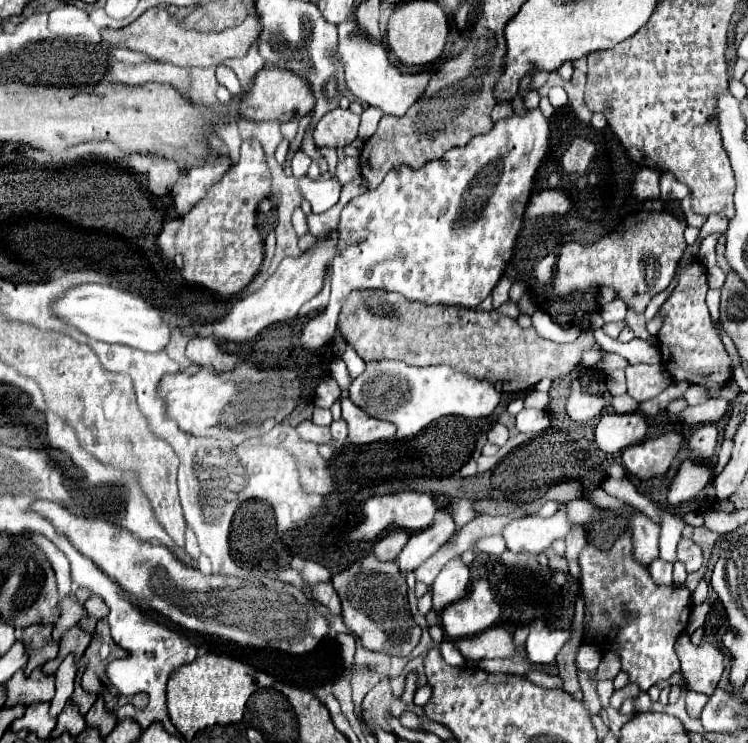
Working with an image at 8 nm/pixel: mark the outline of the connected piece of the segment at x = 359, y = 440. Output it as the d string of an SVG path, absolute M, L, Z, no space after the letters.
M345 399L341 403L343 419L348 427L348 442L355 445L367 445L375 441L389 441L395 435L395 425L389 421L379 421L369 417L363 409Z

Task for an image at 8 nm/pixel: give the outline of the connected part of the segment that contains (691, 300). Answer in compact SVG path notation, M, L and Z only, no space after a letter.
M695 259L691 263L679 263L677 267L677 285L671 297L663 303L661 315L663 325L657 333L659 351L663 355L663 365L675 381L685 381L689 385L699 385L707 391L707 397L713 397L731 381L731 359L725 351L719 335L715 333L709 309L705 305L707 295L707 273L705 265Z

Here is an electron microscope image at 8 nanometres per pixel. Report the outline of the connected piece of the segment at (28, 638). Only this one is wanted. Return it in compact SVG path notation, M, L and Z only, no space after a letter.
M31 625L23 631L23 641L29 653L27 669L25 673L31 673L35 667L41 667L47 659L53 659L59 651L59 643L53 641L51 637L53 625Z

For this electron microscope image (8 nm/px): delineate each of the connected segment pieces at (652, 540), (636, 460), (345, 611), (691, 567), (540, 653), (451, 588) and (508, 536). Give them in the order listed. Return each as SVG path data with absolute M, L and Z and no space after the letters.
M615 511L615 515L621 515L629 521L629 527L633 529L633 555L639 563L649 565L651 561L655 561L659 557L659 525L655 525L647 515L643 513L619 513Z
M667 431L655 439L645 439L623 451L623 467L639 479L661 477L669 471L675 455L681 449L681 443L683 435L675 431Z
M373 553L353 563L333 577L333 587L341 597L343 623L359 637L365 649L407 657L419 643L417 623L407 603L407 583L397 561L379 561Z
M681 539L677 553L679 553L679 561L685 565L687 573L697 571L703 563L703 549L697 543L693 543L691 539Z
M533 621L529 625L527 655L531 663L553 663L559 649L567 643L571 631L551 631L543 621Z
M461 557L451 559L433 583L433 609L441 611L445 605L465 597L469 591L469 583L469 567L461 561Z
M559 509L553 517L521 517L503 527L503 539L509 551L525 551L525 553L543 553L555 539L565 537L571 531L571 523L563 509Z

